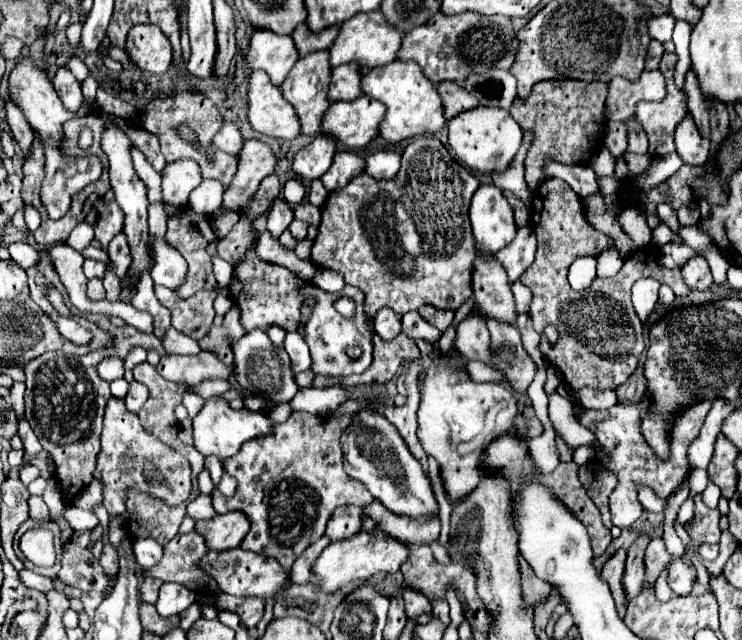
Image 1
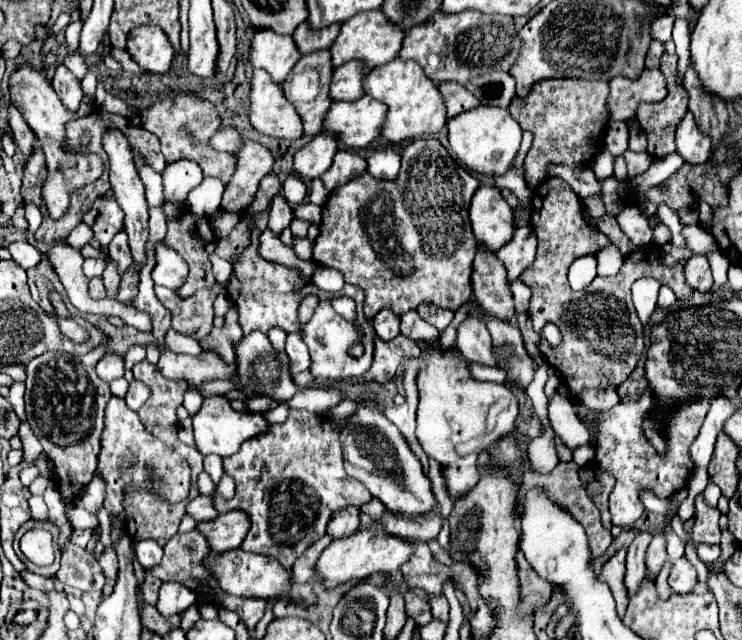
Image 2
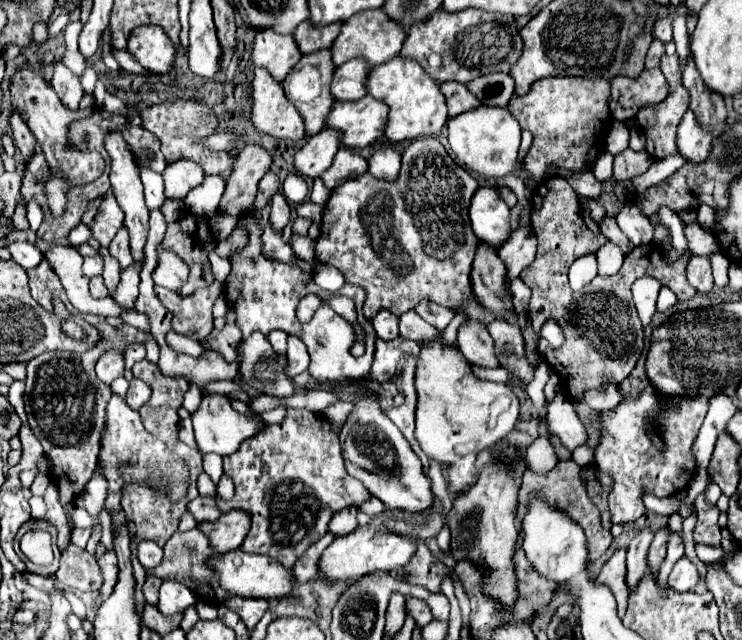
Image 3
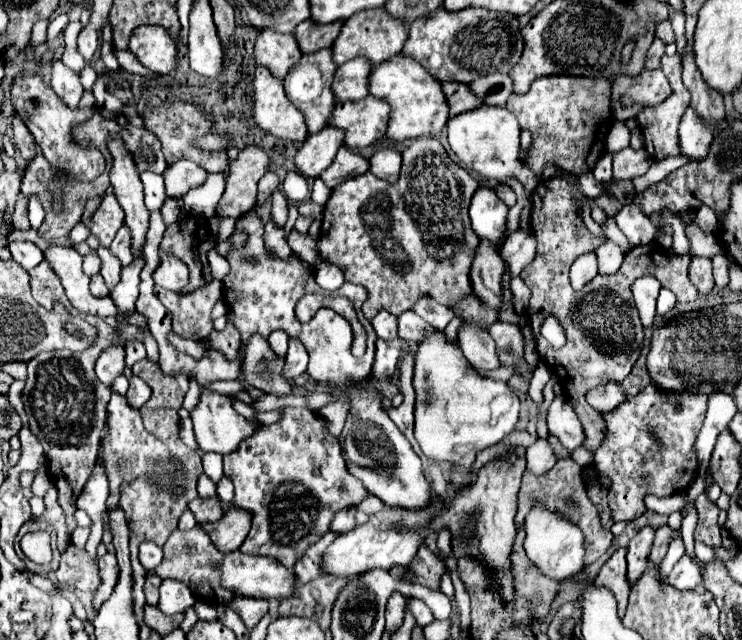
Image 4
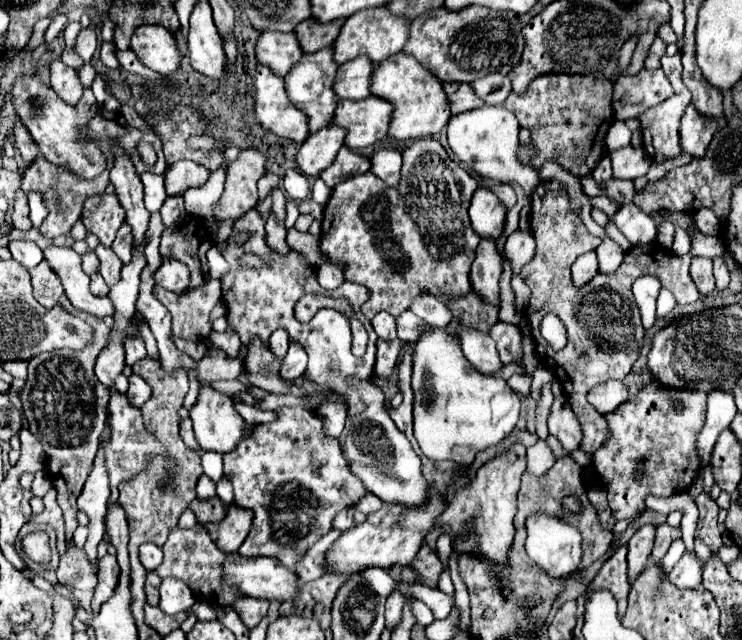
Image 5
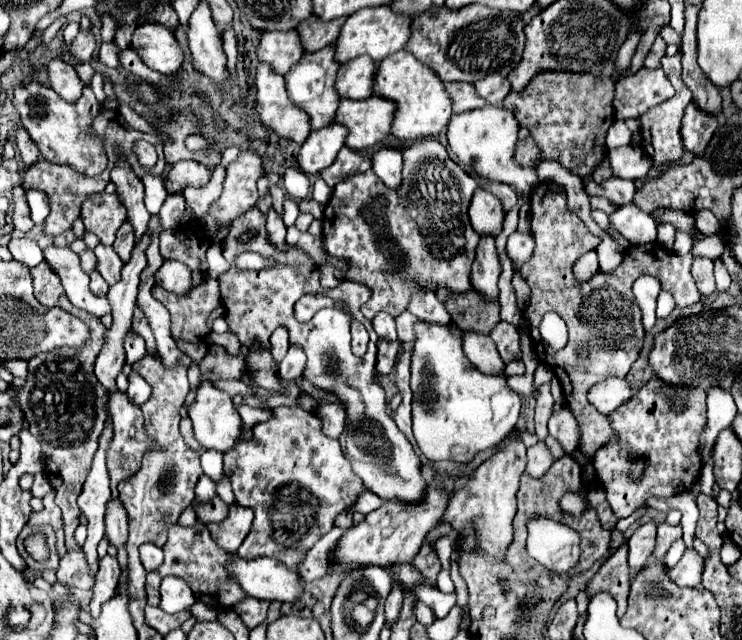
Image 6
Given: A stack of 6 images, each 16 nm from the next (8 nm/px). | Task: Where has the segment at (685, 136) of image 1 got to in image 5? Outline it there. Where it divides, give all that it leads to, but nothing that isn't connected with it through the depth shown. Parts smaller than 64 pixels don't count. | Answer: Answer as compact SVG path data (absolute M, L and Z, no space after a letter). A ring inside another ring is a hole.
M692 104L686 108L684 116L682 116L682 124L680 124L680 142L682 142L682 150L692 154L694 158L704 156L712 134L716 132L716 122L714 120L704 120L704 116L700 116L700 112L696 112L696 108L692 108Z

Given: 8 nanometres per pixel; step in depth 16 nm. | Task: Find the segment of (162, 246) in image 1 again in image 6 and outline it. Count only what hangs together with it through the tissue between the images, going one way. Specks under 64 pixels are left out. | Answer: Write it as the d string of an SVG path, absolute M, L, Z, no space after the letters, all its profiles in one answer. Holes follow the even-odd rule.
M164 260L162 268L156 272L156 284L176 296L188 296L194 290L190 268L178 260Z

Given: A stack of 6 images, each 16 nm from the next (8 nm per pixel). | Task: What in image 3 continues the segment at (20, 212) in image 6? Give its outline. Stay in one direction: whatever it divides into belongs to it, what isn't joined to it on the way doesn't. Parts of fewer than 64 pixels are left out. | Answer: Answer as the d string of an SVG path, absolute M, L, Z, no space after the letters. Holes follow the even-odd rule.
M20 198L20 202L16 204L16 210L14 210L14 216L12 216L12 224L16 230L28 230L30 224L26 220L26 200Z

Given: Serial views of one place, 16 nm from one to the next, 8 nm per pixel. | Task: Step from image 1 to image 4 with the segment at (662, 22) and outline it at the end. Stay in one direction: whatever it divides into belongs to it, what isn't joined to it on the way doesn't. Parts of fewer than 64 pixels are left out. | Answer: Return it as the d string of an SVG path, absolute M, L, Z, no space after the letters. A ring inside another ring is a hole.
M668 20L656 28L656 36L658 36L660 40L664 40L666 44L670 44L670 42L676 42L676 36L674 36L674 32L672 32L672 26L670 26L670 22L668 22Z

